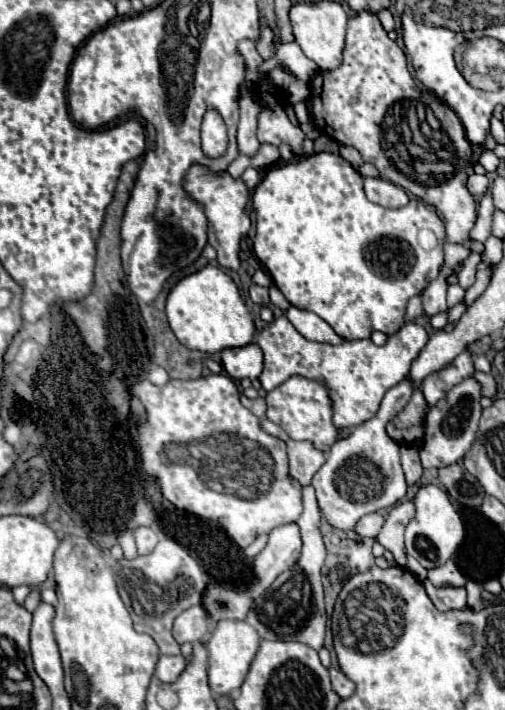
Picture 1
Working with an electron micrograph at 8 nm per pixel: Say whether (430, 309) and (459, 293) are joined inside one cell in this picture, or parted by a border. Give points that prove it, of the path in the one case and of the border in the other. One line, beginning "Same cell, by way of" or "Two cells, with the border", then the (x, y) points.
Two cells, with the border (448, 285), (446, 295), (446, 303), (448, 305), (448, 309)

